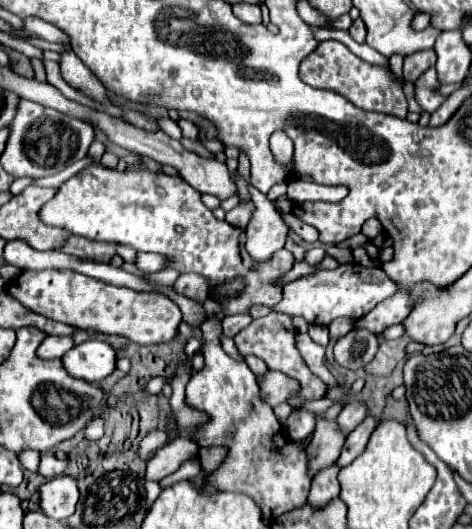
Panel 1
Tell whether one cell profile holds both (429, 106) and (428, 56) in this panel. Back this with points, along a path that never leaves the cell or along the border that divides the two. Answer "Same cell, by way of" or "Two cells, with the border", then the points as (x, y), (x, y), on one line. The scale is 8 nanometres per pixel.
Two cells, with the border (414, 84), (414, 82), (425, 71), (435, 66)

